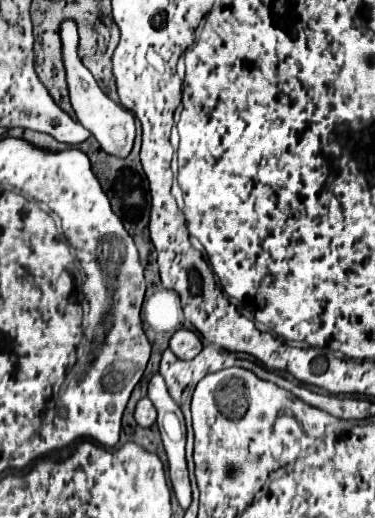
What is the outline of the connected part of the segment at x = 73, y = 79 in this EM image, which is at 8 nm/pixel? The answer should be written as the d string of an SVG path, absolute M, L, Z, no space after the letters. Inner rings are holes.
M65 18L61 22L59 28L59 36L61 36L61 58L65 64L65 76L67 76L67 86L69 86L69 98L71 98L71 106L77 114L77 120L83 128L87 128L95 140L101 144L101 148L107 154L125 158L131 148L133 148L133 138L135 138L135 122L133 122L133 114L129 110L125 110L121 104L113 102L107 94L103 94L103 90L97 86L95 78L91 76L91 72L83 66L81 58L79 58L79 34L77 34L77 24L71 18Z

